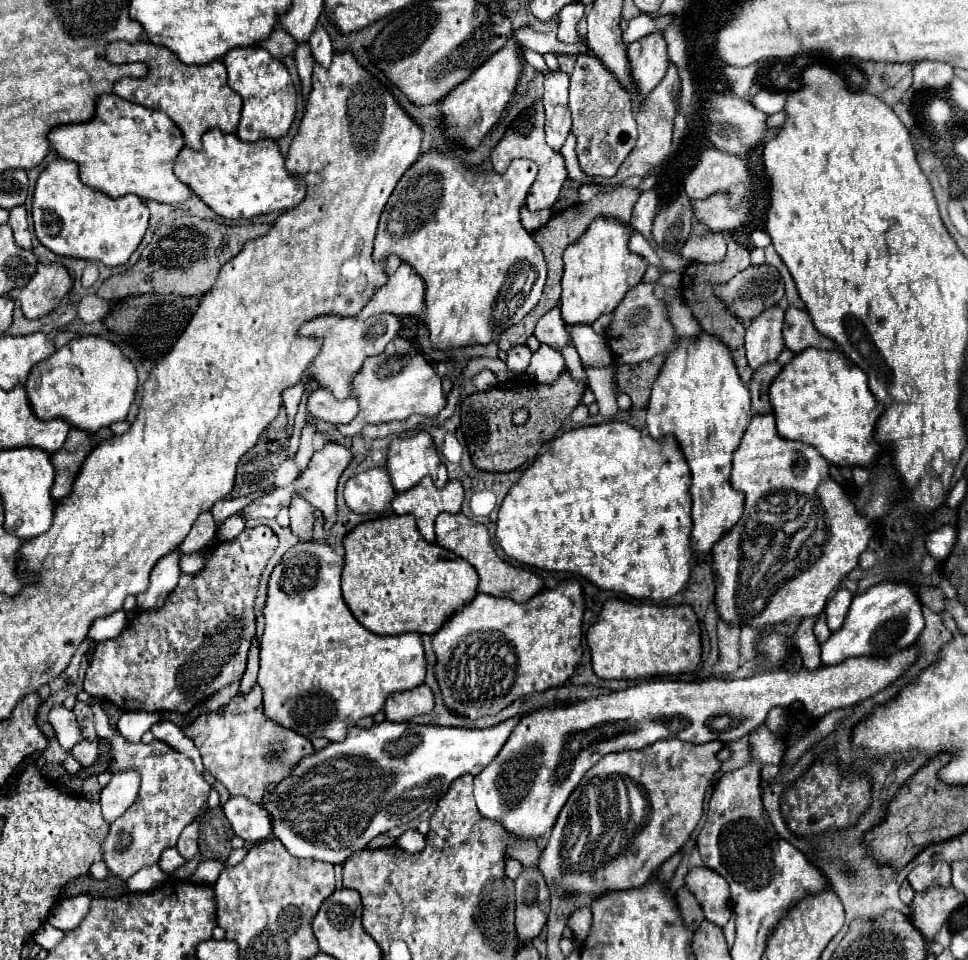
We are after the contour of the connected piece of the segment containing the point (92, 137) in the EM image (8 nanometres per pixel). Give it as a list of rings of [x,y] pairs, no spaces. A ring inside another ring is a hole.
[[[99,95],[95,99],[95,115],[87,123],[59,125],[47,133],[51,149],[79,165],[79,177],[85,185],[111,195],[123,197],[133,193],[143,201],[153,199],[159,203],[183,203],[191,191],[175,173],[173,163],[183,147],[183,135],[161,111],[145,109],[137,103],[127,103],[117,95]]]

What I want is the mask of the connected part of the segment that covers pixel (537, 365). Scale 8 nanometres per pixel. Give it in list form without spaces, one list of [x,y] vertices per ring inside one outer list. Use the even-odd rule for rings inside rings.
[[[541,345],[537,353],[533,353],[531,365],[527,369],[527,375],[537,383],[555,383],[559,375],[567,369],[565,361],[559,361],[559,353],[555,349],[547,349],[547,345]]]

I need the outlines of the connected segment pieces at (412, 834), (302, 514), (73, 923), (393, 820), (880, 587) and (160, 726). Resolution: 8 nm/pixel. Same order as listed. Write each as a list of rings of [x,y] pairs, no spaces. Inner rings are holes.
[[[405,831],[399,839],[397,839],[397,845],[409,853],[419,853],[425,849],[425,837],[419,833],[419,831]]]
[[[293,495],[293,501],[289,505],[289,513],[291,513],[293,535],[299,537],[301,541],[313,541],[313,537],[311,537],[313,523],[315,523],[313,507],[305,499],[301,499],[301,495]]]
[[[79,895],[79,897],[71,897],[71,899],[61,899],[51,915],[49,915],[49,923],[55,929],[61,931],[73,931],[75,927],[79,927],[79,923],[83,921],[87,909],[91,905],[91,897],[89,895]]]
[[[519,715],[513,717],[513,719],[507,719],[495,727],[489,727],[489,729],[457,729],[457,727],[437,727],[437,725],[411,725],[411,723],[391,723],[391,721],[383,721],[379,725],[373,725],[369,729],[361,729],[357,725],[349,725],[347,729],[347,737],[345,741],[341,743],[329,743],[325,749],[321,751],[315,751],[313,755],[307,755],[303,757],[297,765],[291,767],[291,773],[281,779],[273,791],[267,791],[263,795],[263,809],[269,813],[271,817],[271,823],[273,823],[273,837],[279,839],[285,849],[295,855],[295,857],[305,857],[305,859],[319,859],[319,861],[325,861],[325,863],[331,863],[331,865],[337,865],[337,863],[343,863],[353,851],[361,851],[369,845],[371,839],[375,839],[377,835],[381,833],[387,833],[389,829],[397,827],[397,825],[403,825],[403,823],[409,823],[411,819],[417,819],[421,813],[427,811],[429,805],[437,803],[449,789],[449,785],[465,775],[465,773],[471,773],[471,775],[477,775],[483,767],[487,767],[499,753],[499,749],[503,747],[503,743],[507,741],[511,729],[519,723]]]
[[[881,581],[853,597],[845,625],[821,645],[821,663],[839,665],[849,657],[859,655],[887,657],[907,645],[913,645],[921,635],[923,625],[919,595],[905,583]]]
[[[159,721],[159,723],[155,723],[155,727],[151,727],[151,733],[155,735],[155,739],[159,739],[159,741],[167,743],[169,747],[173,747],[175,751],[191,757],[197,771],[203,773],[203,763],[201,763],[201,755],[199,755],[197,747],[193,745],[191,739],[187,739],[187,735],[177,725],[173,725],[169,721]]]

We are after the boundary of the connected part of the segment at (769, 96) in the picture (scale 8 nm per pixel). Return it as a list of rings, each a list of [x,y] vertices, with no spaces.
[[[761,89],[761,91],[751,99],[751,105],[753,105],[755,109],[759,109],[759,111],[771,115],[771,113],[783,111],[785,97],[787,97],[785,91],[777,91],[777,89]]]

